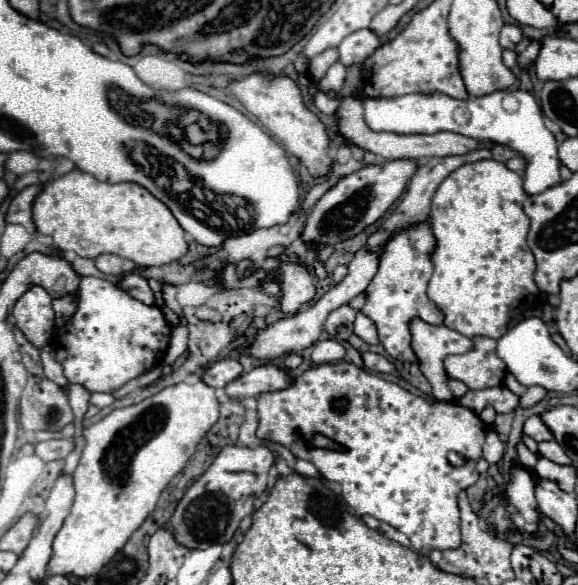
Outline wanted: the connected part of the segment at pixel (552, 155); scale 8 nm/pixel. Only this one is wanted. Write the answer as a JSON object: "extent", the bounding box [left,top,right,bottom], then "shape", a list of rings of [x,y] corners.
{"extent":[365,90,561,194],"shape":[[[501,90],[481,98],[457,100],[443,94],[405,94],[399,98],[367,98],[365,124],[375,132],[395,134],[435,134],[441,130],[457,132],[475,140],[489,140],[519,152],[527,166],[523,188],[527,194],[541,194],[543,190],[561,182],[557,140],[543,122],[543,112],[535,98],[525,90]]]}

